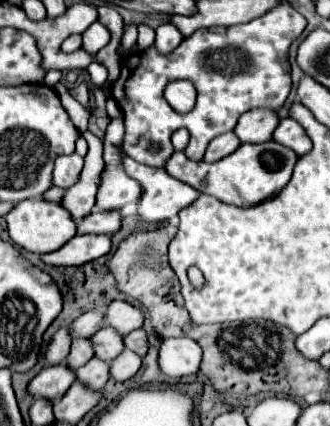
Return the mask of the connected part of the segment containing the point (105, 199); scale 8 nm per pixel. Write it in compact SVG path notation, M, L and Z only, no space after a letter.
M112 119L104 137L104 161L106 169L102 171L102 185L96 195L96 207L102 211L114 211L122 209L130 201L138 201L140 197L140 185L126 177L122 169L120 149L116 145L122 143L124 135L124 123L122 119Z

